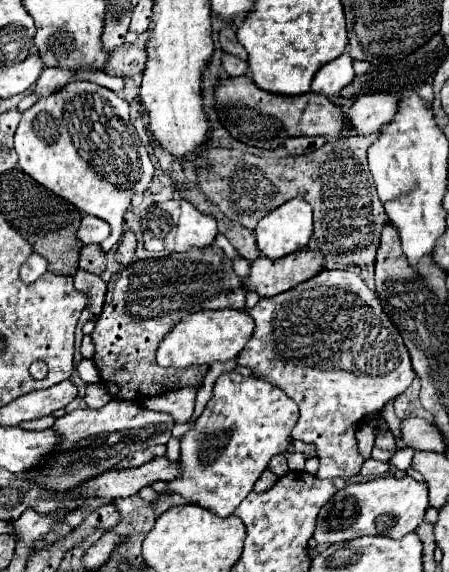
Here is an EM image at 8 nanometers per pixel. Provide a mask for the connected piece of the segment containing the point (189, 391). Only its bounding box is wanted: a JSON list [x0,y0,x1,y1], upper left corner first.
[141,378,203,424]

